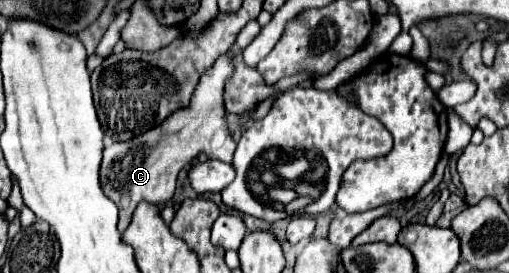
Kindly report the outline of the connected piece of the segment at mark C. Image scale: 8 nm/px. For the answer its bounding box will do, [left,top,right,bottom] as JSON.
[99,49,237,233]

